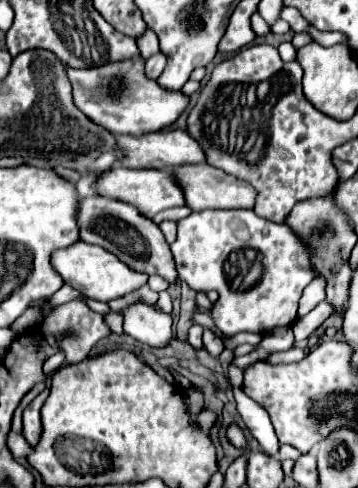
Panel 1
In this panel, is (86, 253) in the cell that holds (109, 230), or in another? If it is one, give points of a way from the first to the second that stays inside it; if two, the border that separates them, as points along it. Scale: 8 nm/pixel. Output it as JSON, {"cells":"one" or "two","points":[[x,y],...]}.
{"cells":"two","points":[[79,241],[96,244],[108,250],[111,254],[118,256],[119,260],[127,263],[127,266],[134,268],[137,272],[149,275]]}

